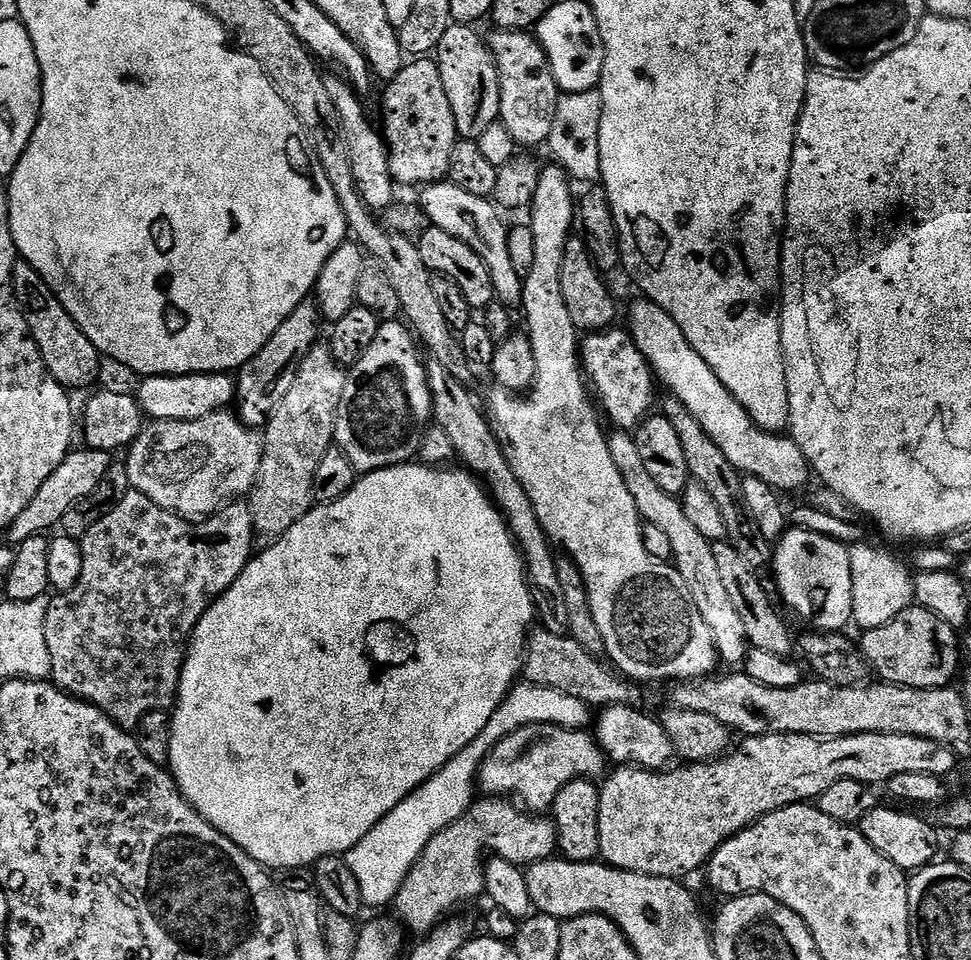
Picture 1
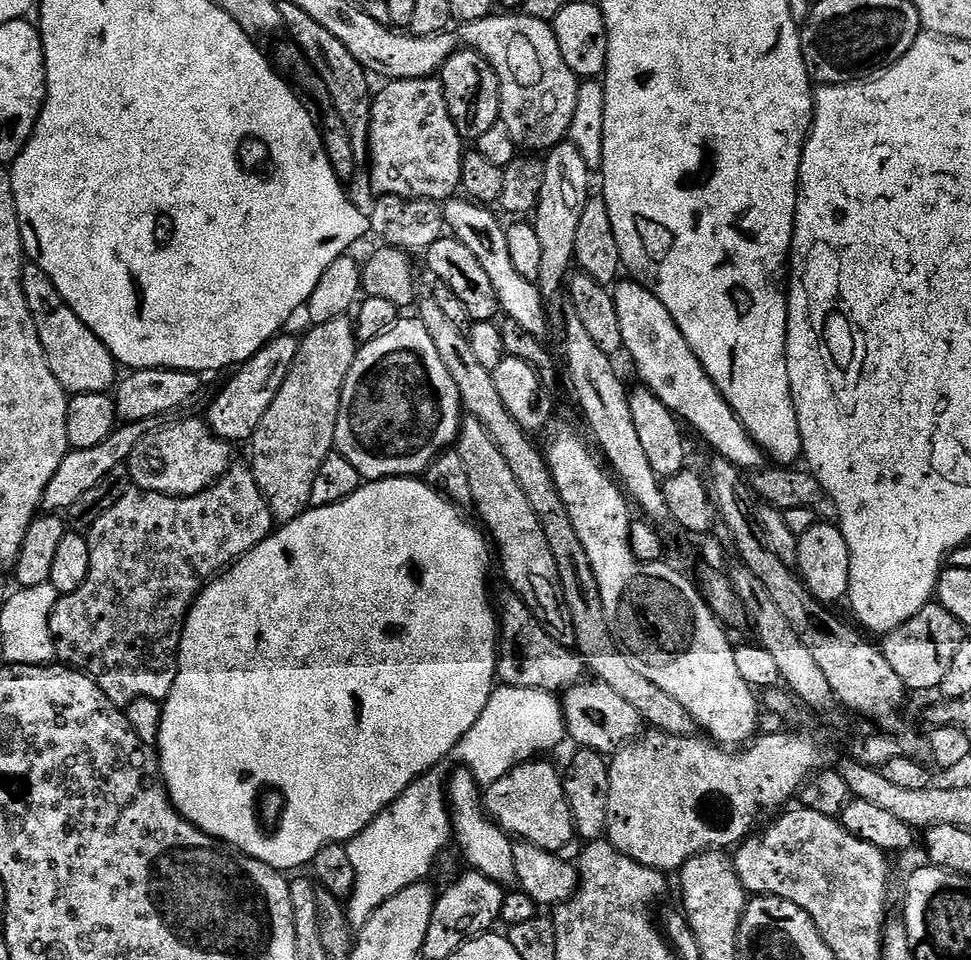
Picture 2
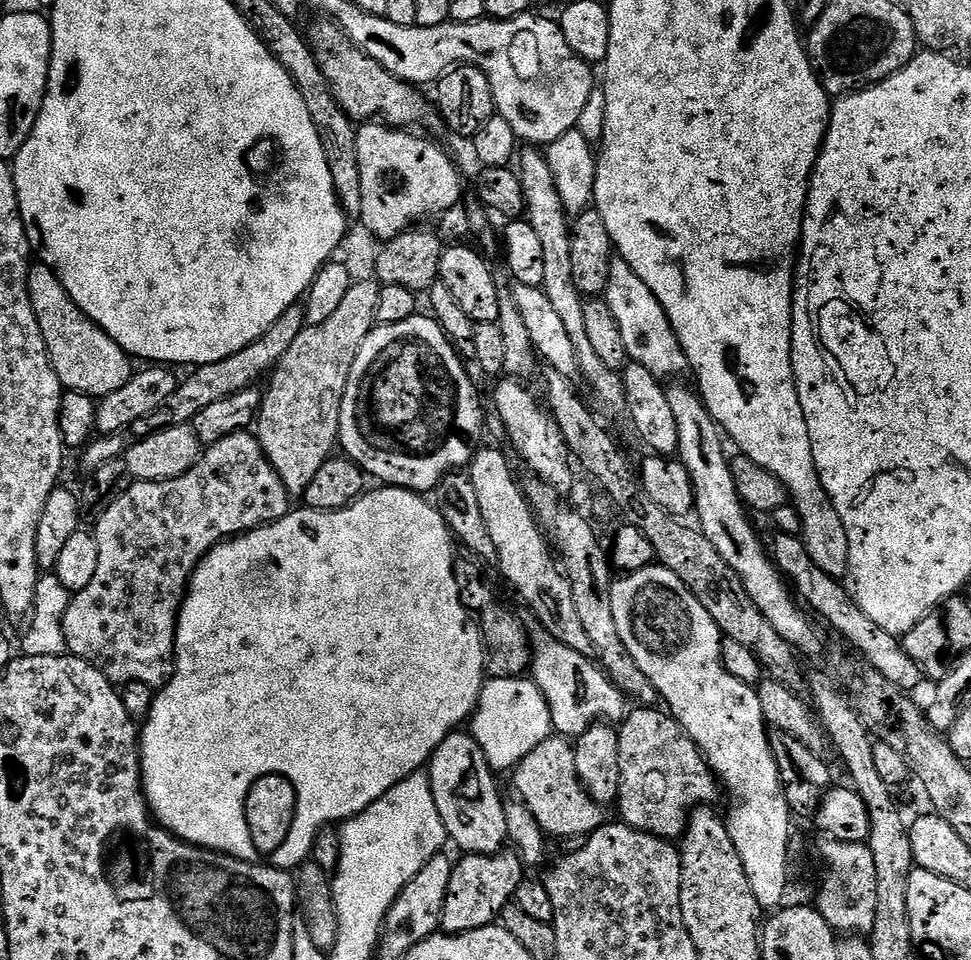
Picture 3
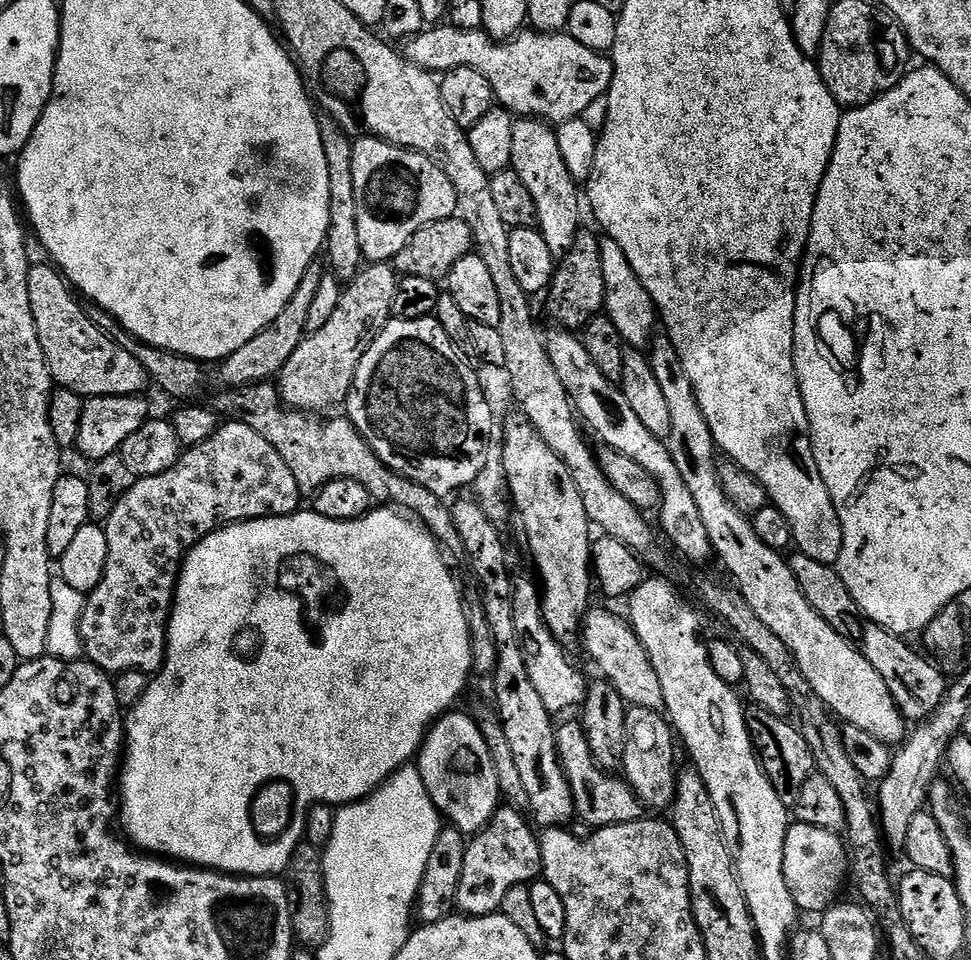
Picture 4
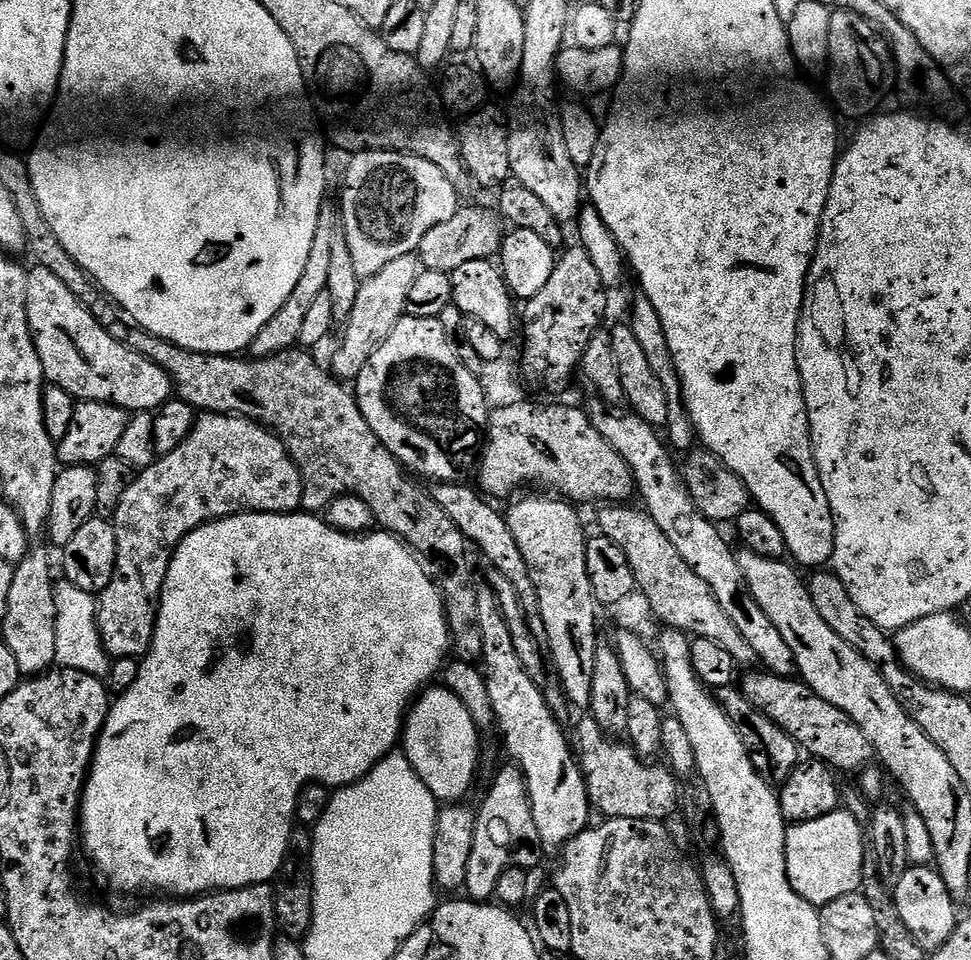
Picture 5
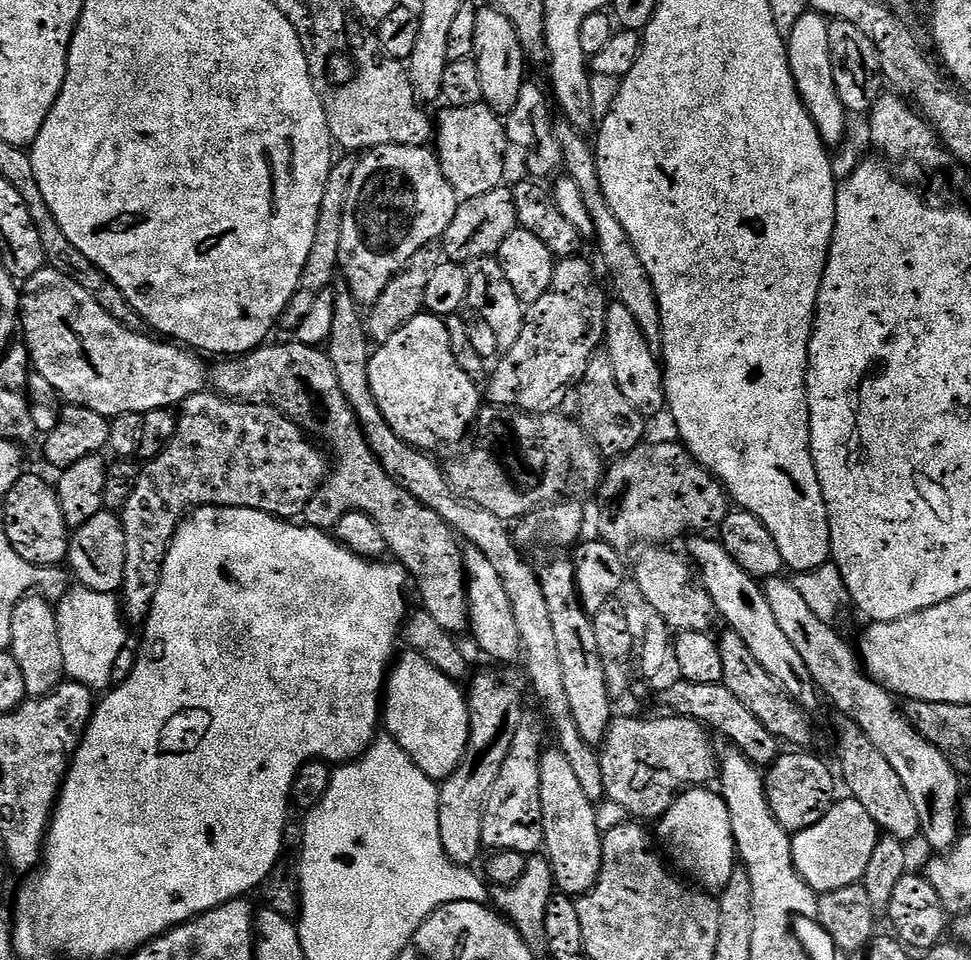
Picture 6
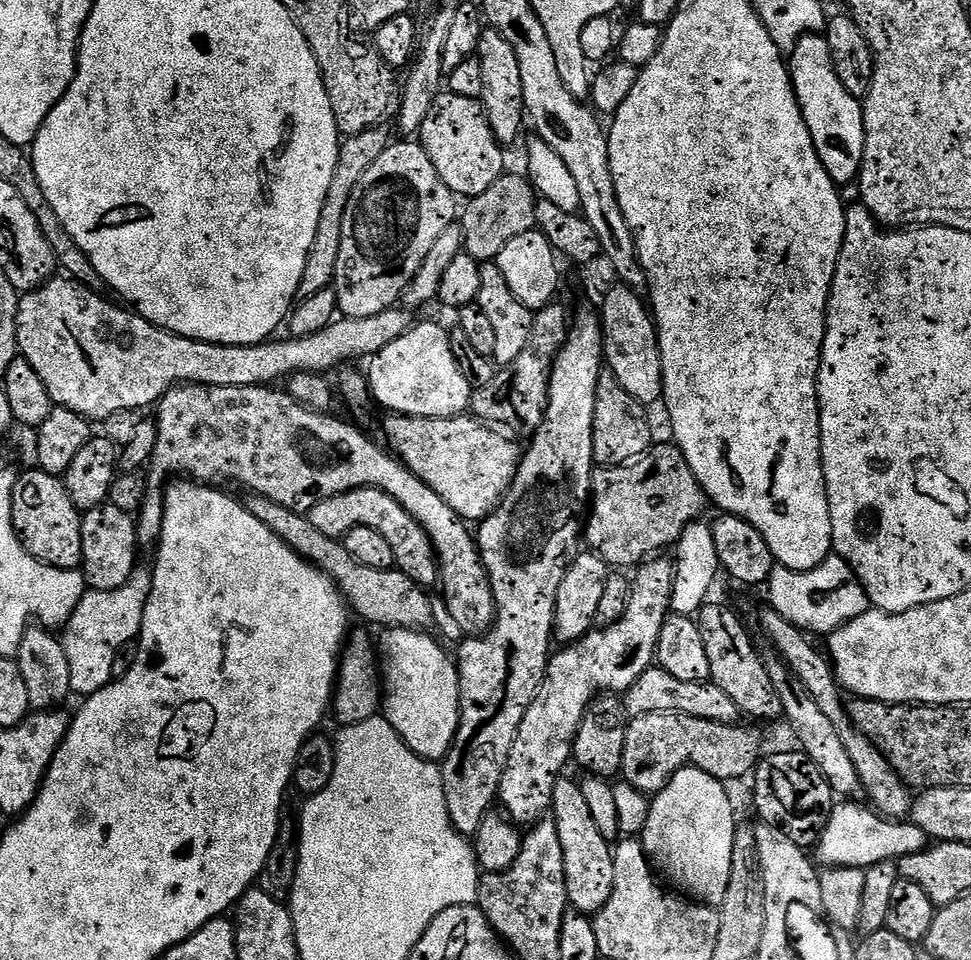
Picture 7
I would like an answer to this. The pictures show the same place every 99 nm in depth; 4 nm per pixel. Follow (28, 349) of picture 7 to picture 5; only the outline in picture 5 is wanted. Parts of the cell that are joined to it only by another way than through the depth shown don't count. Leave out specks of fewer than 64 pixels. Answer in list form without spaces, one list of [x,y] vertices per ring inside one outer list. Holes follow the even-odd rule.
[[[39,266],[33,269],[28,272],[26,282],[28,325],[47,383],[57,384],[77,401],[113,404],[130,414],[155,413],[173,399],[174,385],[162,366],[150,362],[150,358],[142,358],[142,354],[130,350],[130,346],[118,342],[118,338],[98,326],[94,314],[50,270]]]

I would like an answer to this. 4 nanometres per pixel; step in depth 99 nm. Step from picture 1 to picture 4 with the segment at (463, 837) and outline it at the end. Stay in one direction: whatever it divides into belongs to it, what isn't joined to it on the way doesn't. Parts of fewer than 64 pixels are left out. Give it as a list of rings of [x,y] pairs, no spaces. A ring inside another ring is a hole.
[[[579,719],[572,720],[569,724],[560,724],[556,729],[556,759],[560,761],[560,771],[568,781],[568,791],[572,794],[572,804],[576,807],[576,816],[584,819],[589,824],[589,829],[605,828],[622,822],[634,822],[645,819],[646,809],[634,790],[628,785],[627,780],[616,774],[609,774],[594,762],[594,754],[590,754],[590,742],[586,742],[583,723]]]

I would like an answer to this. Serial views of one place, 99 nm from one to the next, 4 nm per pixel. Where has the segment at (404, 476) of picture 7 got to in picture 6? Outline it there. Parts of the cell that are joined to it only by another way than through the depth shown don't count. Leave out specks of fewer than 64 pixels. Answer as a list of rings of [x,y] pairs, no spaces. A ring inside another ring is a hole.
[[[205,390],[186,398],[178,408],[174,438],[162,454],[141,467],[134,494],[130,494],[130,502],[126,502],[123,512],[119,513],[126,534],[123,619],[136,626],[147,620],[154,594],[158,594],[166,554],[178,526],[189,512],[195,512],[197,508],[249,508],[281,518],[299,517],[330,471],[329,457],[327,460],[315,446],[304,429],[268,404],[231,400],[215,390]],[[471,546],[464,548],[464,575],[468,578],[468,626],[470,636],[488,656],[496,660],[512,660],[521,655],[518,625],[514,623],[514,606],[502,586],[502,578],[494,570],[494,565],[486,559],[482,550]]]

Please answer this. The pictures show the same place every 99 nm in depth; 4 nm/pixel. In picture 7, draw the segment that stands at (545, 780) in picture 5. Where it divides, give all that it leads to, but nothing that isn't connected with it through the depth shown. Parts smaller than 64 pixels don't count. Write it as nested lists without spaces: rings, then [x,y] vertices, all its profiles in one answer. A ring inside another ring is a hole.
[[[567,778],[557,780],[550,816],[558,826],[558,838],[562,841],[564,861],[566,862],[566,894],[569,905],[589,918],[595,917],[596,913],[602,910],[602,906],[606,906],[606,902],[610,902],[610,896],[614,894],[613,845],[606,838],[602,838],[602,833],[598,830],[593,815],[590,814],[590,807],[586,803],[585,795],[582,794],[580,784],[576,780],[575,782],[567,780]]]

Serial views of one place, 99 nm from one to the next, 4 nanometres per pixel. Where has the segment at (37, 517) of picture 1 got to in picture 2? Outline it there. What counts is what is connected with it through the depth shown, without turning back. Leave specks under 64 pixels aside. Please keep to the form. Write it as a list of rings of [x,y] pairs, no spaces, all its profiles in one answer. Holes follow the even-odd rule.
[[[155,416],[133,424],[124,422],[114,429],[110,438],[106,438],[106,442],[98,442],[98,446],[90,446],[90,450],[71,449],[62,458],[62,466],[58,466],[54,478],[50,478],[50,486],[46,486],[43,511],[48,514],[60,514],[70,506],[74,506],[74,502],[78,502],[78,498],[82,498],[82,494],[87,494],[93,486],[98,486],[98,482],[102,482],[102,478],[110,474],[110,470],[121,467],[127,462],[134,446],[138,446],[143,436],[162,430],[169,422],[168,416]]]

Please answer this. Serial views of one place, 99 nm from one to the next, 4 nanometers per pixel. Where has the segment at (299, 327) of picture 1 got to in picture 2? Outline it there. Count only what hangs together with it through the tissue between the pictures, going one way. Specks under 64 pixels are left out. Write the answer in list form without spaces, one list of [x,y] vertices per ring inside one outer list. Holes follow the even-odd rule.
[[[281,334],[275,336],[257,356],[252,356],[245,364],[239,365],[231,373],[228,385],[217,394],[208,408],[206,423],[210,431],[218,438],[228,441],[233,446],[251,441],[254,430],[258,430],[258,422],[270,410],[270,402],[278,398],[278,390],[282,390],[282,382],[286,382],[286,374],[290,374],[290,366],[294,366],[294,358],[298,358],[300,340],[297,337]]]

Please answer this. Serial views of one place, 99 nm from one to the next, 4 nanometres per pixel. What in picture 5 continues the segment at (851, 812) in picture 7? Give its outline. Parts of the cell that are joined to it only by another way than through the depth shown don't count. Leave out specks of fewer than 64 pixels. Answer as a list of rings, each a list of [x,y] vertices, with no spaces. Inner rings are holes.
[[[837,810],[810,822],[792,824],[786,834],[786,870],[790,886],[806,902],[823,906],[842,894],[861,891],[866,875],[866,832],[847,810]]]

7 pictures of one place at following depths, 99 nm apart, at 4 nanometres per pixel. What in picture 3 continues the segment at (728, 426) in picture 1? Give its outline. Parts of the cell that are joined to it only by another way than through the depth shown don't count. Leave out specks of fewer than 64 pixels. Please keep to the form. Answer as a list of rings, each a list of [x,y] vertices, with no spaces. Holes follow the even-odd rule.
[[[613,259],[610,266],[610,282],[606,286],[603,299],[607,300],[610,310],[614,310],[614,319],[622,333],[622,342],[626,345],[629,361],[646,366],[650,374],[657,378],[680,378],[683,372],[689,371],[688,359],[680,349],[678,338],[674,334],[674,326],[670,326],[670,318],[666,318],[666,310],[662,310],[662,302],[654,298],[654,290],[630,270],[625,260]]]

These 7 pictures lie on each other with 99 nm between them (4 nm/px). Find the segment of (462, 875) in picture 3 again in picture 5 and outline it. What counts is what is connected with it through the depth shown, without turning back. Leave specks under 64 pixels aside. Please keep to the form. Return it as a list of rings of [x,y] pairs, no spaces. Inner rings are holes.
[[[515,763],[508,765],[492,780],[492,789],[484,796],[484,801],[476,808],[476,825],[474,826],[474,850],[470,850],[470,863],[466,865],[466,882],[463,891],[467,899],[477,902],[488,902],[495,897],[498,878],[511,868],[533,870],[545,859],[542,838],[538,838],[538,825],[534,823],[534,814],[528,797],[528,787],[522,770]]]

